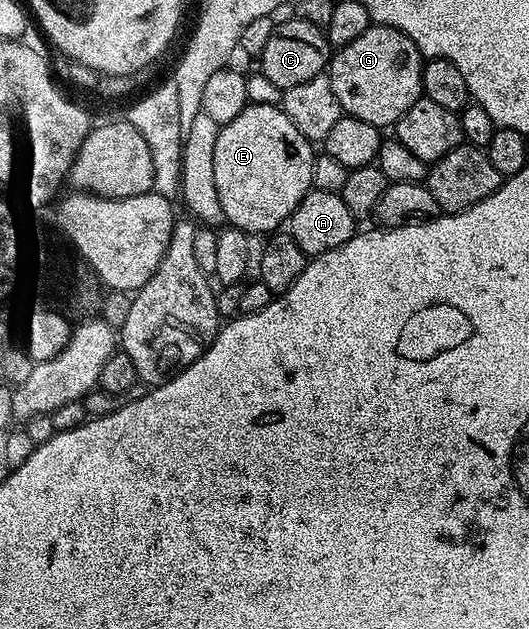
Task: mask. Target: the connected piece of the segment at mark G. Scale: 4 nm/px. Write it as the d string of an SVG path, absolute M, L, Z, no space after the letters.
M371 24L363 36L340 47L330 57L327 73L335 100L350 118L358 118L378 128L392 127L423 96L419 48L403 32L390 26Z

